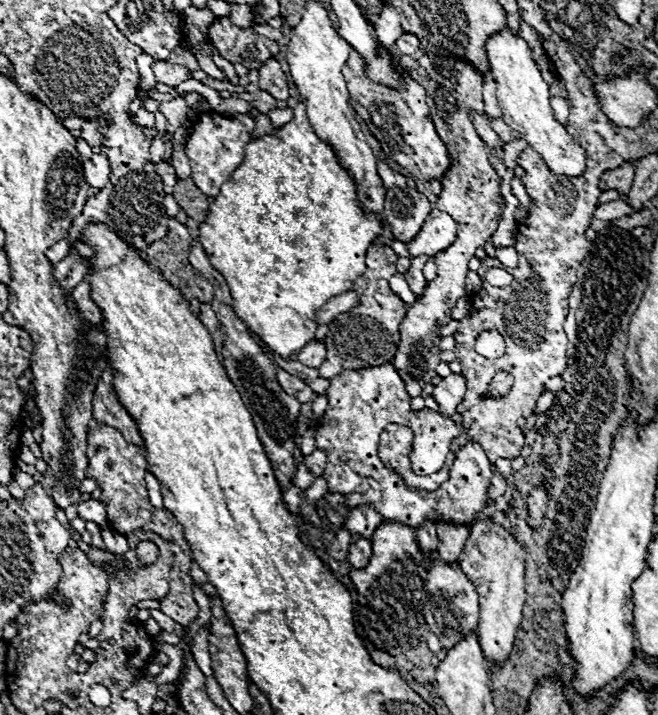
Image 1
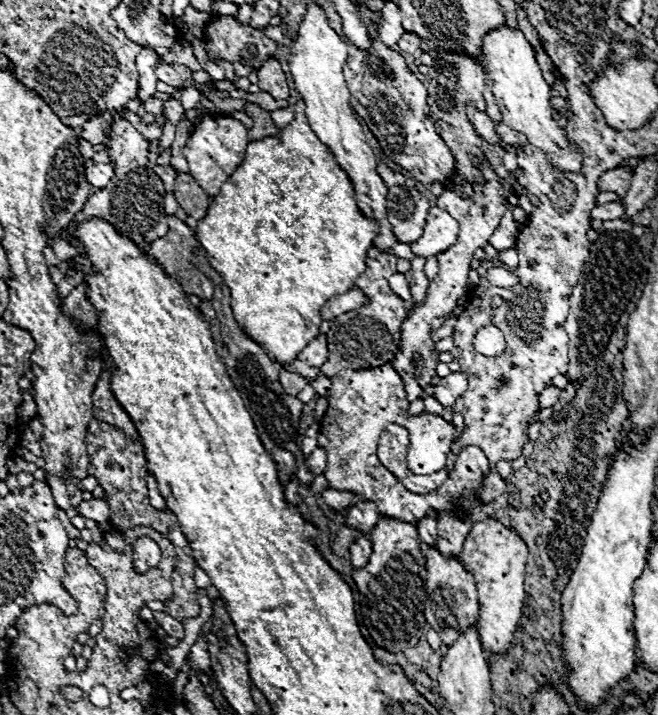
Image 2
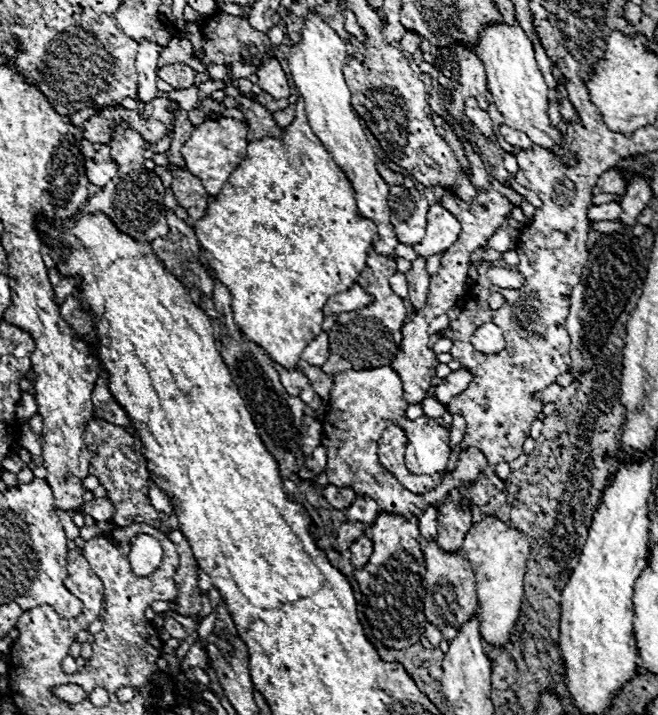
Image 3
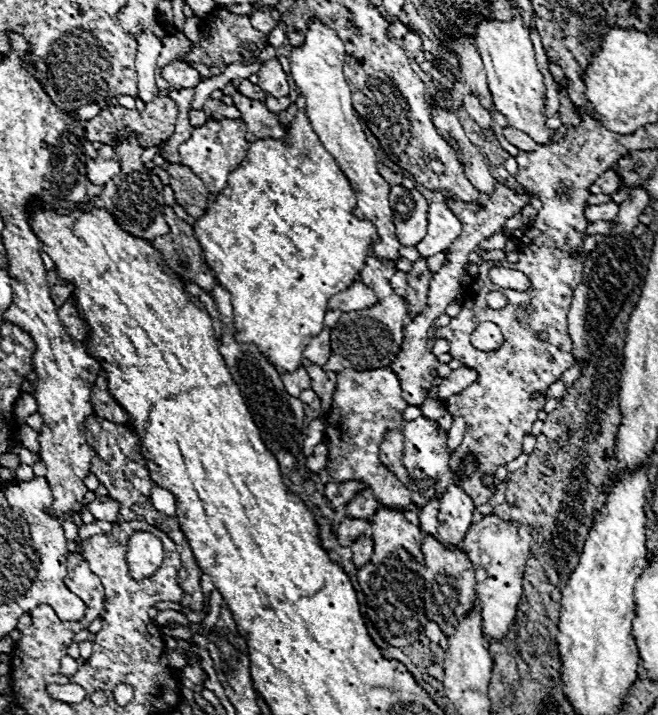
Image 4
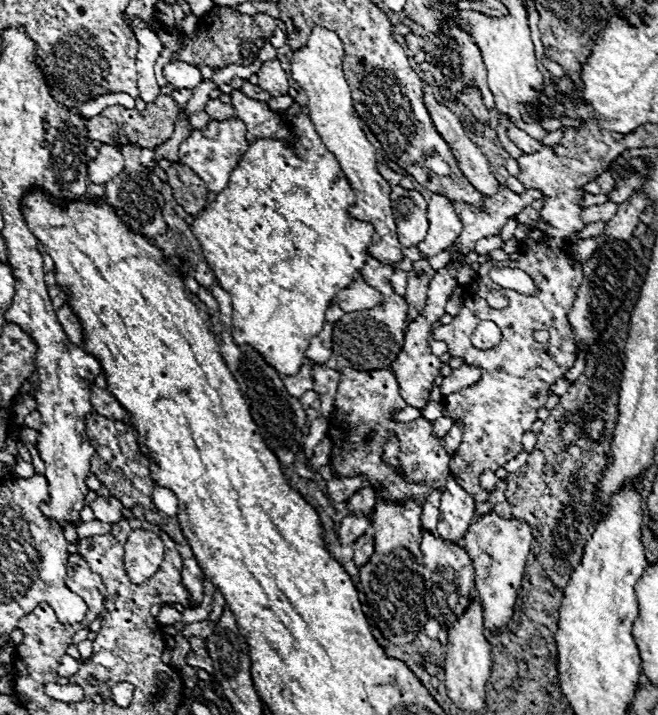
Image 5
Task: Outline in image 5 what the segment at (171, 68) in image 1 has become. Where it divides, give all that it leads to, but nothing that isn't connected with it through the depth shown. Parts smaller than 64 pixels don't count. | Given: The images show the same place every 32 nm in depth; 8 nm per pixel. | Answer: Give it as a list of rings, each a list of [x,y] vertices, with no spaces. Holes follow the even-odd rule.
[[[172,60],[170,64],[164,66],[164,78],[176,88],[186,88],[186,90],[196,88],[202,82],[202,74],[196,66],[178,60]]]

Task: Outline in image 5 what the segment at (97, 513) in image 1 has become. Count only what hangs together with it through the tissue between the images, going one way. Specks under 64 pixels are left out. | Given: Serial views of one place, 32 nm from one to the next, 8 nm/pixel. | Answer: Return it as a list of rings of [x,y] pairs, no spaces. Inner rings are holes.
[[[110,496],[110,498],[98,498],[98,500],[94,500],[92,504],[90,504],[90,508],[94,510],[94,516],[96,516],[96,520],[100,520],[100,522],[106,522],[106,524],[118,524],[124,516],[122,516],[122,502],[118,500],[118,498],[114,498],[114,496]]]

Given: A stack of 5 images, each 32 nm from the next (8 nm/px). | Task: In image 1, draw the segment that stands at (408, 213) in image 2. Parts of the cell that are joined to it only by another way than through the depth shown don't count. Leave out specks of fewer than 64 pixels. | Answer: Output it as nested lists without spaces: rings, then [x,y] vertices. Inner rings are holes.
[[[404,186],[404,188],[390,188],[386,192],[384,216],[392,226],[392,234],[402,242],[410,242],[418,236],[430,210],[432,204],[416,188]]]

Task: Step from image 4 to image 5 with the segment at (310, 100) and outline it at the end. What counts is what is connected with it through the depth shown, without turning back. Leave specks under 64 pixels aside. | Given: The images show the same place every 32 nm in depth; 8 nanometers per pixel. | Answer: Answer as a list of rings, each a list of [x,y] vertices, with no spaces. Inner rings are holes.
[[[316,26],[310,34],[308,44],[300,50],[294,50],[292,54],[292,60],[290,60],[292,78],[306,90],[308,110],[310,110],[314,128],[320,134],[326,148],[336,156],[344,176],[350,180],[350,186],[354,188],[356,202],[350,208],[350,216],[354,220],[370,222],[376,230],[374,240],[368,248],[368,254],[384,266],[396,266],[404,258],[404,254],[402,254],[402,244],[398,244],[394,212],[390,202],[390,184],[378,174],[374,146],[364,136],[358,122],[358,114],[352,108],[350,86],[342,72],[342,60],[344,60],[344,48],[340,38],[334,32]]]

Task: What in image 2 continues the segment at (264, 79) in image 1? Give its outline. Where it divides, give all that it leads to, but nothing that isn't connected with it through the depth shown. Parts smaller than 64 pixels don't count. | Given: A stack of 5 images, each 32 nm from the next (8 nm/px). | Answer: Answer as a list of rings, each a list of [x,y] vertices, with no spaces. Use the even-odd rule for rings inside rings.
[[[268,58],[262,68],[258,68],[258,86],[260,90],[272,94],[276,100],[286,100],[290,96],[286,74],[282,72],[280,62],[274,58]]]

